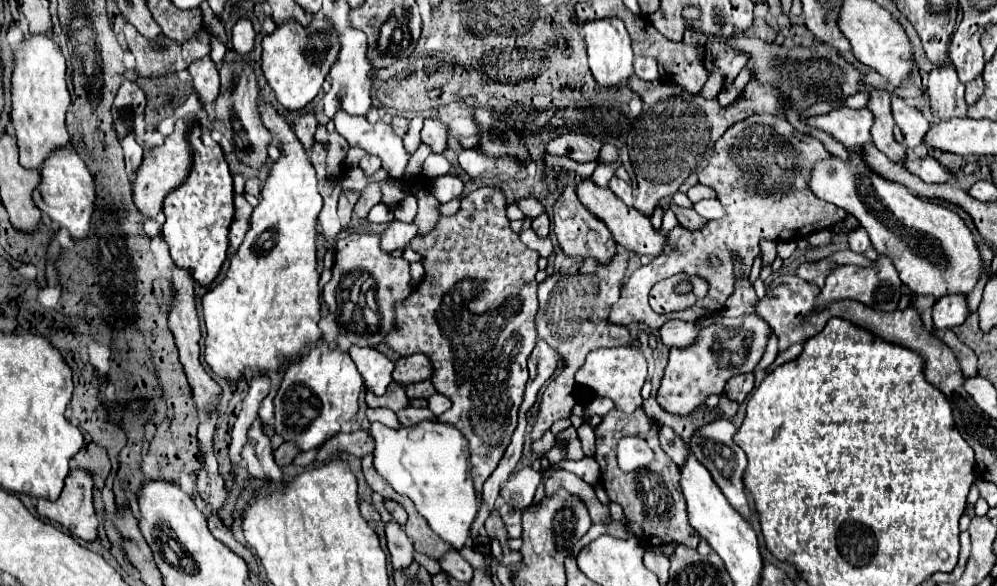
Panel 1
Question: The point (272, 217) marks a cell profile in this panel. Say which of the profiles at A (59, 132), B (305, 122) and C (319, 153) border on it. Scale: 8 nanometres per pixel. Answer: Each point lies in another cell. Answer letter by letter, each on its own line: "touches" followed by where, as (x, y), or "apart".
A: apart
B: touches (299, 140)
C: touches (313, 166)

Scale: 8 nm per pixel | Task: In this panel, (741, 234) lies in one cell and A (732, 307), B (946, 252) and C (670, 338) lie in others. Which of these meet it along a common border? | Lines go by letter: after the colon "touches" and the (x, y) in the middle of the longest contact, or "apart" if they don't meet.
A: touches (729, 295)
B: touches (818, 196)
C: touches (675, 318)

